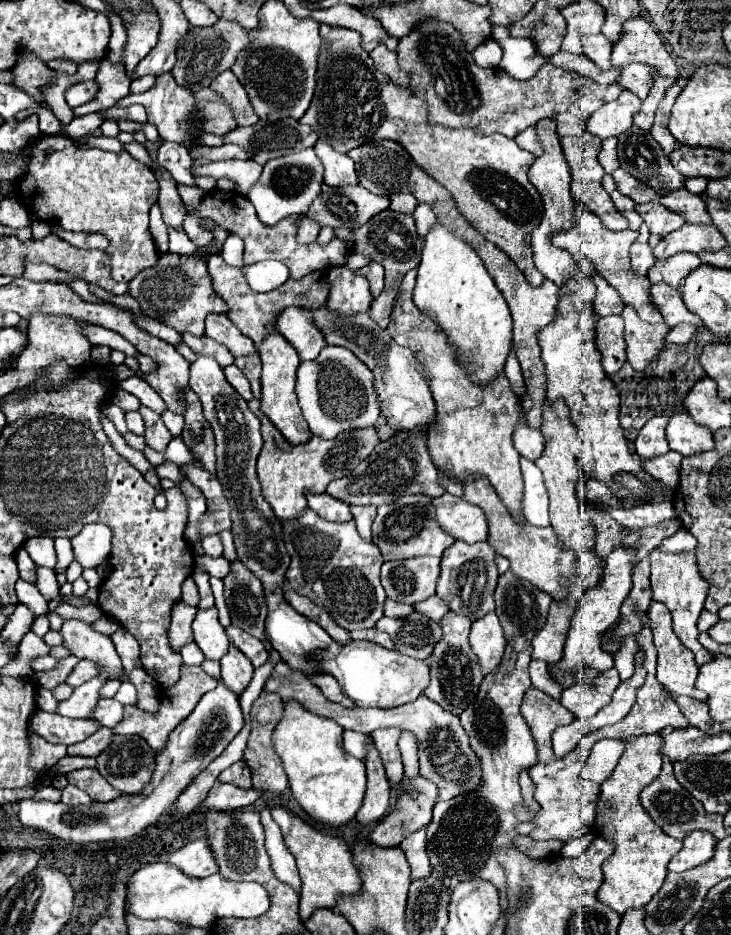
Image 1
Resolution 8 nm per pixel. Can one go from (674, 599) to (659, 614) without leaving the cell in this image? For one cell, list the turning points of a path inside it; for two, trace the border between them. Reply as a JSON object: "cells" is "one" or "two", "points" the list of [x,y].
{"cells":"two","points":[[653,601],[665,604],[666,608],[670,610],[676,636],[678,636],[680,642],[688,650],[694,653],[696,664],[699,667]]}

